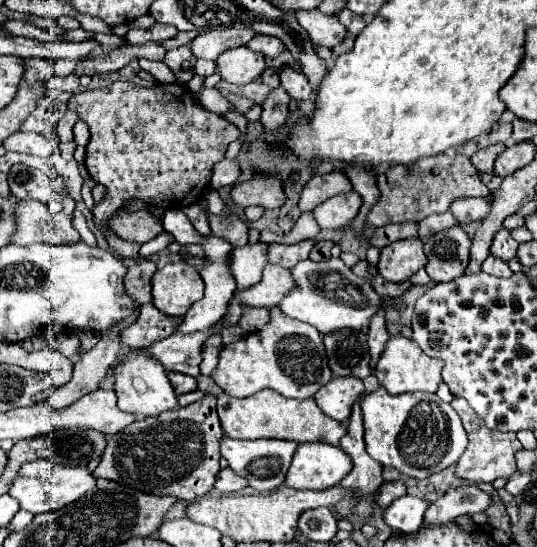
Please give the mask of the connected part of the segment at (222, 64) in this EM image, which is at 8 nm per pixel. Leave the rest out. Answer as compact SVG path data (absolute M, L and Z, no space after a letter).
M247 47L229 49L217 59L217 73L233 85L247 85L259 79L263 71L265 55L261 57L261 53L253 53Z

